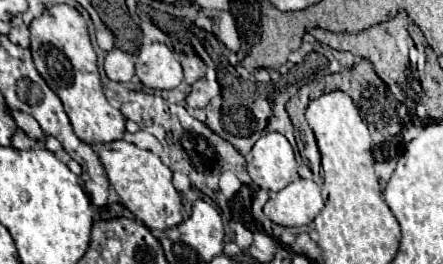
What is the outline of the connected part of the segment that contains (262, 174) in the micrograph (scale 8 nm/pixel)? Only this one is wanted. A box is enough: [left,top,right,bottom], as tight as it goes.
[248,135,298,191]

